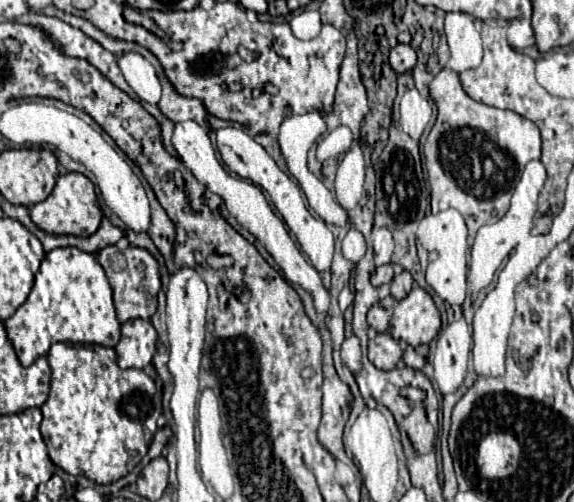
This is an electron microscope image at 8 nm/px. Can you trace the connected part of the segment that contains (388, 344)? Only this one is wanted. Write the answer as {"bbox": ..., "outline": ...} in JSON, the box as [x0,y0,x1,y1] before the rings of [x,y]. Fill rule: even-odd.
{"bbox":[368,332,402,370],"outline":[[[380,332],[368,342],[368,360],[380,370],[392,370],[402,358],[400,344],[388,334]]]}

